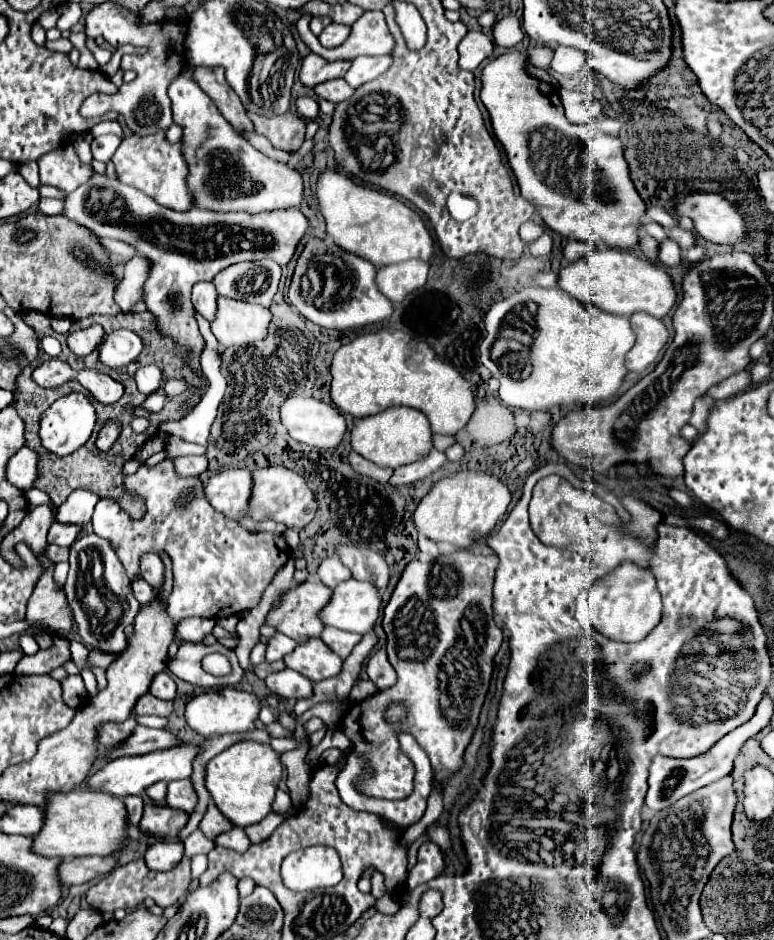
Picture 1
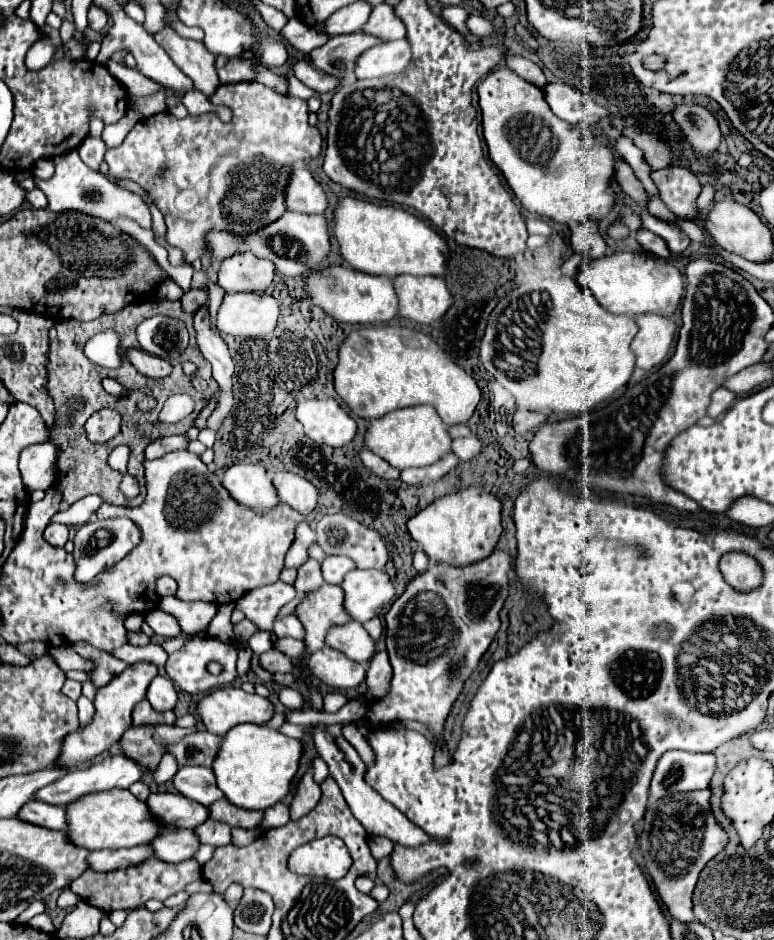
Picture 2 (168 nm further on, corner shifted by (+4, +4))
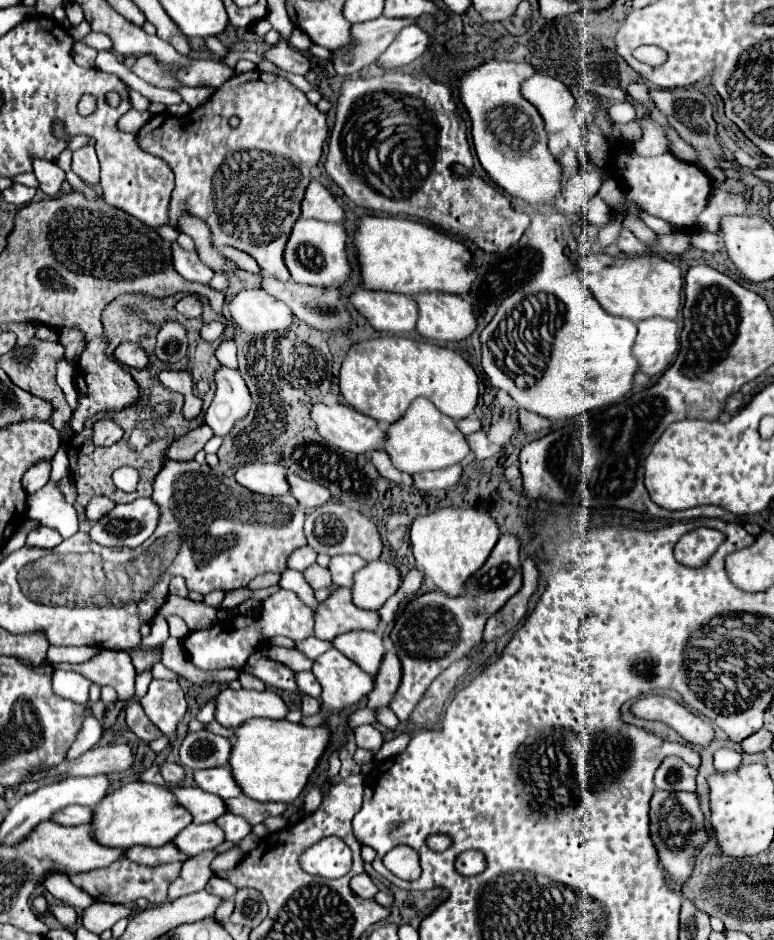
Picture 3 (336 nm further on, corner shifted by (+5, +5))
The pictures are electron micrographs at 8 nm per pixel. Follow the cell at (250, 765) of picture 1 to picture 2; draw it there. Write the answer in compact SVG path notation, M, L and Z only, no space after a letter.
M236 725L236 729L230 729L222 739L212 771L218 789L232 805L240 809L264 811L282 801L290 791L290 781L298 771L300 753L302 743L298 739L284 737L276 729L268 729L264 725Z

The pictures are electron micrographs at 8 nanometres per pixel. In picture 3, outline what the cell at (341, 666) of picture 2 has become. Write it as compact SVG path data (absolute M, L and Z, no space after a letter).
M331 648L329 652L325 652L323 656L319 656L313 664L313 674L317 676L317 680L321 682L323 686L323 692L321 692L321 708L315 716L305 716L301 722L305 722L307 726L319 726L321 722L327 720L329 714L337 714L341 712L343 708L349 708L349 706L355 706L363 696L367 696L371 690L373 690L373 678L363 672L353 660L349 660L347 656L343 656L339 650Z

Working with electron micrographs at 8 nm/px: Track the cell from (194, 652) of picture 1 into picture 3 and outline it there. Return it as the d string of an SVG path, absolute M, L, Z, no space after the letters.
M277 590L275 594L271 594L269 598L265 598L261 602L261 612L257 616L259 616L259 620L253 618L253 616L235 616L235 618L223 620L221 624L217 624L213 628L191 632L187 638L183 638L183 648L187 650L189 660L199 670L223 670L223 668L237 668L237 670L241 670L247 664L247 658L253 652L257 652L257 644L261 646L263 640L269 640L273 636L289 636L291 640L299 642L299 640L305 640L307 636L313 634L313 612L293 592L289 592L289 590Z

